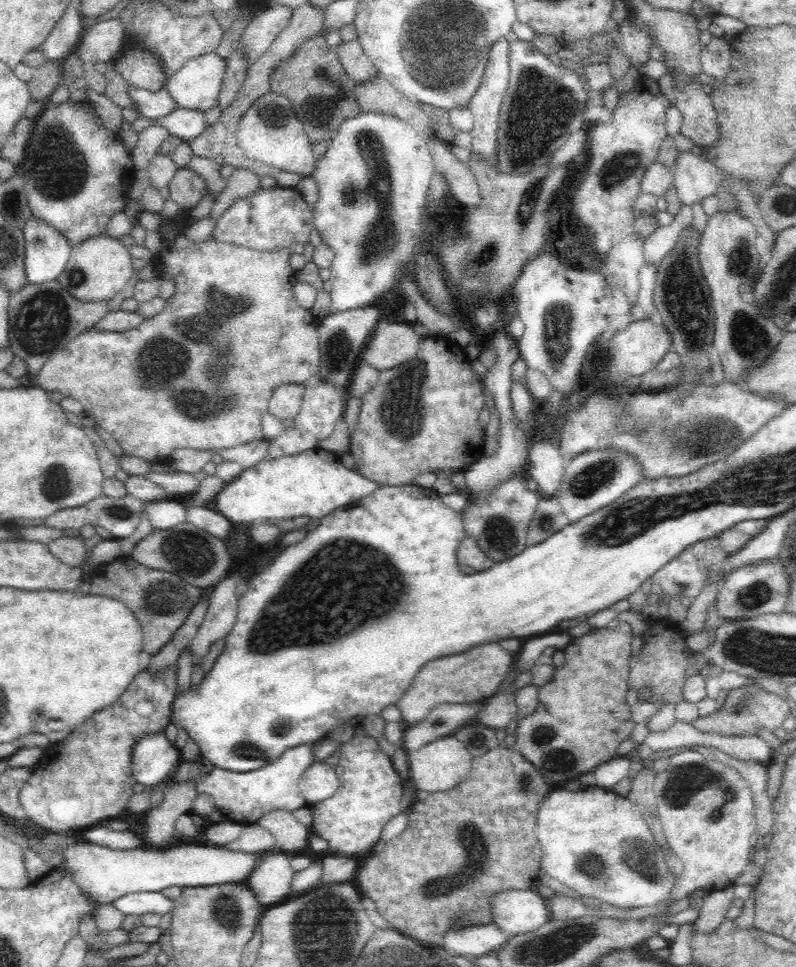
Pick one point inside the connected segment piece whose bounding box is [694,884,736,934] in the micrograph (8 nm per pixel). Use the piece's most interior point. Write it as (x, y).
(712, 915)

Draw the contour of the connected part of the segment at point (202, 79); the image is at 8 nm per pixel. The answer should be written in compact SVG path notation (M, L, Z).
M215 52L188 60L166 85L178 108L205 113L217 105L227 63Z

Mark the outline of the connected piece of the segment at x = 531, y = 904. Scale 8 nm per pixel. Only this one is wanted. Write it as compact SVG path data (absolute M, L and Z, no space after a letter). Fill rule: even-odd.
M535 888L497 893L491 906L494 922L508 938L534 932L551 921L547 902Z

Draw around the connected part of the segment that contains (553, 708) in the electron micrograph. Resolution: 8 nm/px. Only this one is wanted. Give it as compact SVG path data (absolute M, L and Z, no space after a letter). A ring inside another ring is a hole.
M623 621L612 630L592 628L590 633L572 638L562 649L564 665L556 669L550 682L539 688L536 710L512 726L516 734L512 748L529 760L548 782L567 782L592 772L599 764L617 756L616 749L632 732L635 722L631 719L631 706L626 702L631 638L632 628Z

